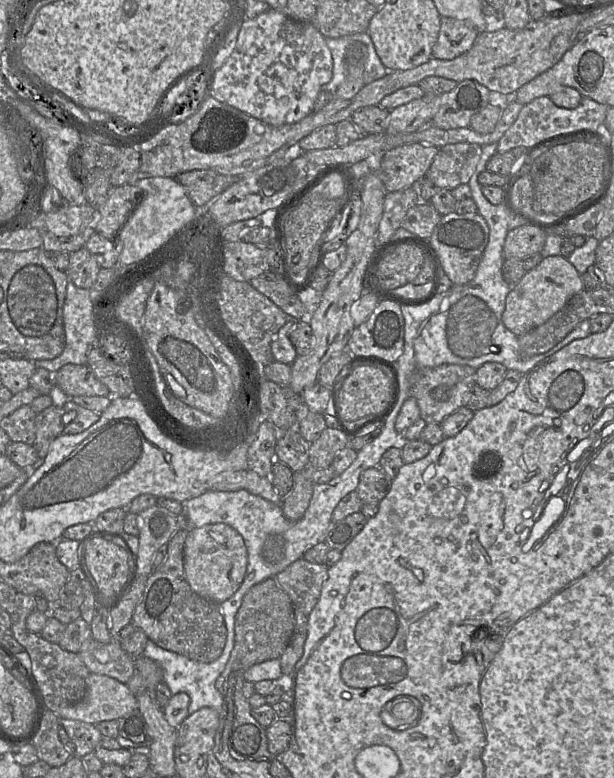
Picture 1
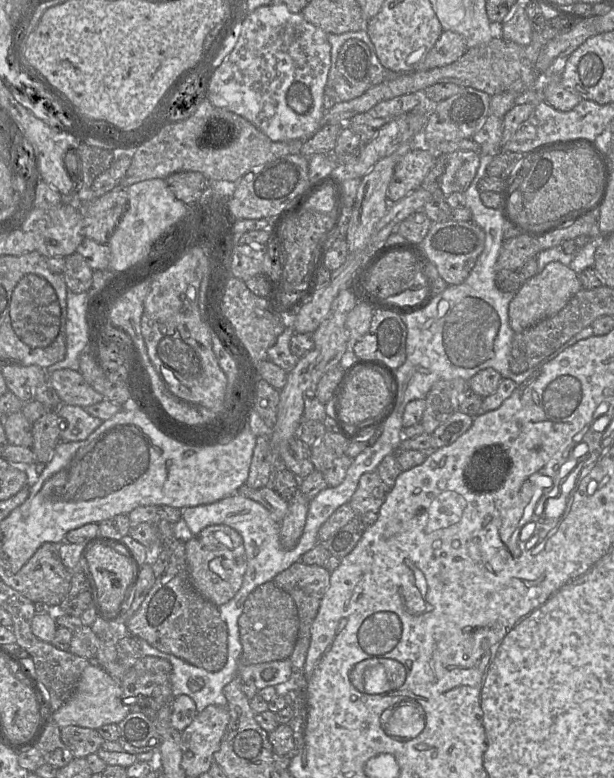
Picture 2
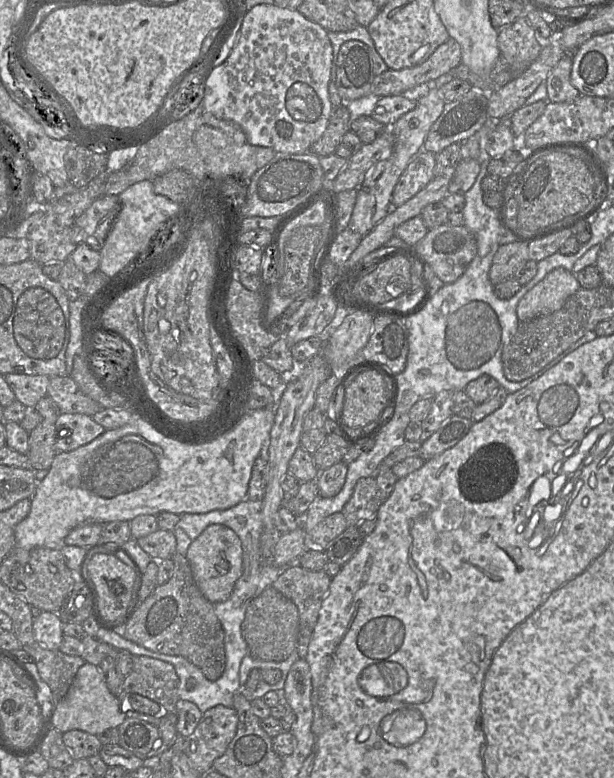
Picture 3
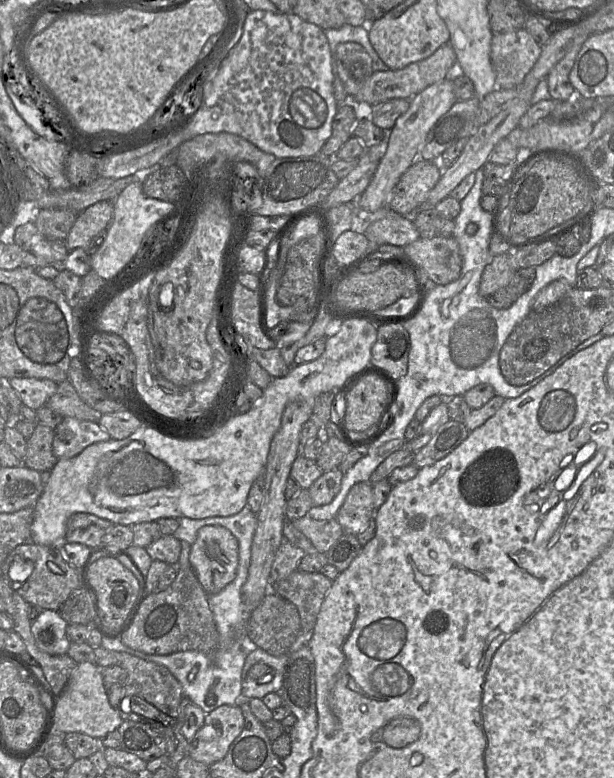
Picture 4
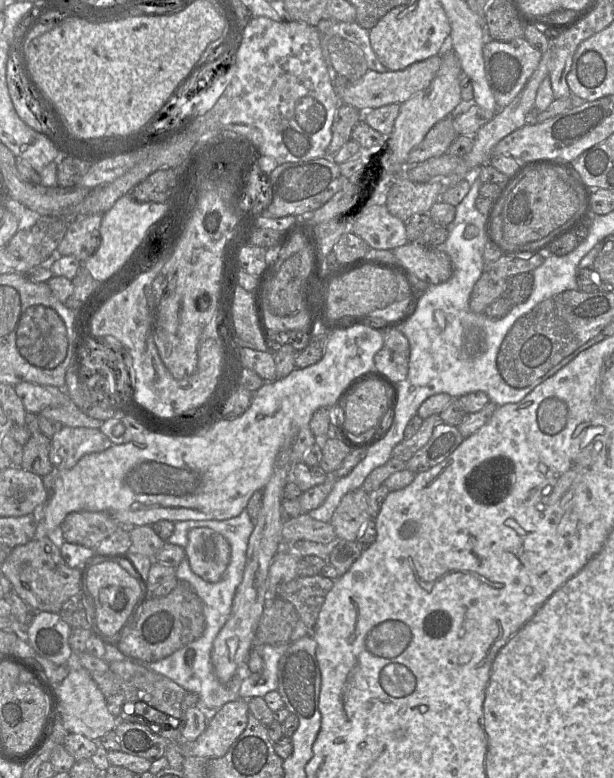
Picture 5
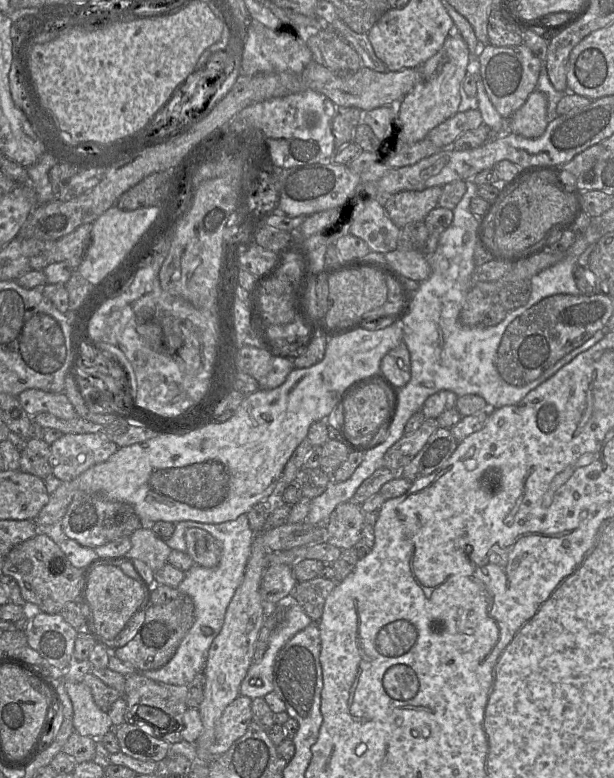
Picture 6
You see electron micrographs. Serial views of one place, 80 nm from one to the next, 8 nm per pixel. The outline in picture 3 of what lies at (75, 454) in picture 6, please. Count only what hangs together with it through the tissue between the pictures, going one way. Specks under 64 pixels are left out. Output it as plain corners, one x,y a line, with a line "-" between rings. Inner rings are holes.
61,413
55,422
57,452
68,452
90,443
106,431
91,416

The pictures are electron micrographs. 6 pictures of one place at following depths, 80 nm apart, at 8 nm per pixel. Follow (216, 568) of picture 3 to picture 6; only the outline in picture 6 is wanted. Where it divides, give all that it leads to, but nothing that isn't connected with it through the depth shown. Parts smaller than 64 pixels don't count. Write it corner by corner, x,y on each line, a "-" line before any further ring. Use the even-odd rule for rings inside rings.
189,528
185,532
188,555
196,565
204,568
216,567
221,558
219,542
207,531

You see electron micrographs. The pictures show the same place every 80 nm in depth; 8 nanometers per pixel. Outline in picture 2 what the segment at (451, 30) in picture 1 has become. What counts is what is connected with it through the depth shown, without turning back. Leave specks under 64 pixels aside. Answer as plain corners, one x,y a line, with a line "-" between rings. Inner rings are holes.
443,31
430,50
420,70
430,70
449,65
461,58
468,50
465,38
453,31

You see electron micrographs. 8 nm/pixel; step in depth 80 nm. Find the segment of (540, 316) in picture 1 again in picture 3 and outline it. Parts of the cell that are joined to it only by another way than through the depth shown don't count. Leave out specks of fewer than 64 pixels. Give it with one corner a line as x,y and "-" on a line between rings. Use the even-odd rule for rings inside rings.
556,268
520,299
516,308
517,317
523,322
555,312
580,288
572,271

